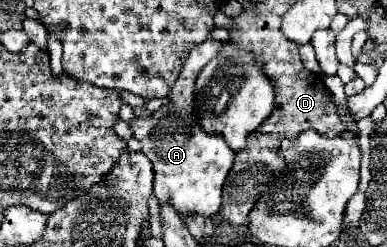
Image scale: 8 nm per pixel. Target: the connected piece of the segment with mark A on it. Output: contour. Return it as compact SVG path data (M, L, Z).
M205 41L193 47L185 61L179 79L171 91L173 105L161 107L151 119L139 117L133 121L135 139L141 141L143 153L153 163L153 193L159 203L169 203L181 215L203 215L213 217L221 209L221 189L225 177L233 165L235 153L227 147L221 135L207 135L199 127L199 117L193 111L193 87L197 73L219 53L221 41Z

